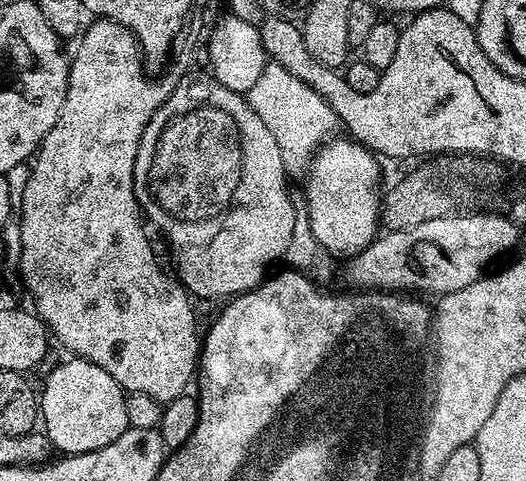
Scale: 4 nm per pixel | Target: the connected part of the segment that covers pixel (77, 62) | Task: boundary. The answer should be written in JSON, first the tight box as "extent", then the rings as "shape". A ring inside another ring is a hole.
{"extent":[19,18,199,402],"shape":[[[100,18],[92,21],[93,25],[86,27],[80,33],[81,45],[77,53],[72,53],[69,66],[69,85],[63,102],[63,110],[59,114],[57,124],[51,126],[51,130],[43,138],[40,148],[32,157],[33,169],[25,180],[25,189],[20,189],[19,204],[25,207],[25,249],[21,252],[21,280],[25,283],[27,291],[33,295],[32,307],[36,315],[40,316],[45,327],[49,329],[49,335],[54,341],[57,340],[66,348],[66,353],[82,360],[89,360],[97,364],[126,393],[142,392],[151,398],[162,402],[168,402],[180,396],[186,395],[189,383],[194,383],[195,373],[199,368],[199,332],[197,336],[197,316],[193,313],[194,301],[185,290],[180,280],[169,276],[157,265],[157,256],[141,229],[143,213],[135,198],[135,154],[139,150],[139,138],[143,138],[143,130],[147,122],[155,114],[155,110],[162,102],[162,97],[157,96],[157,88],[145,77],[146,65],[143,63],[143,53],[137,43],[137,37],[128,32],[123,26],[119,26],[110,20]]]}

